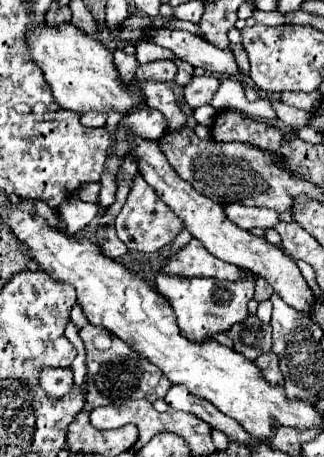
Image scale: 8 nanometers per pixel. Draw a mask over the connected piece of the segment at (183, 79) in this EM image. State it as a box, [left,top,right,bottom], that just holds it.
[174,58,192,86]

